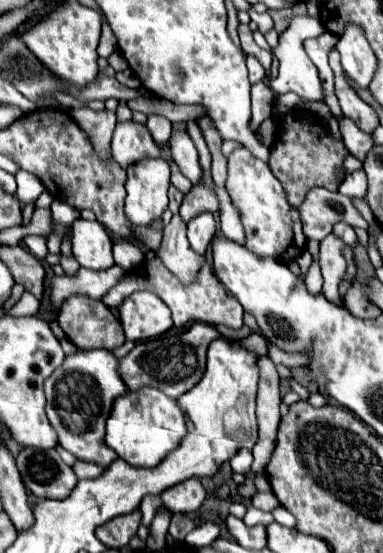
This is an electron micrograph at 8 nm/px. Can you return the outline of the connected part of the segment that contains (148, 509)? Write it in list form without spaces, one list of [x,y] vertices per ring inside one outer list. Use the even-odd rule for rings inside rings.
[[[144,497],[142,503],[140,503],[140,511],[142,511],[142,525],[150,529],[152,525],[152,519],[154,519],[154,513],[156,509],[160,507],[160,497]]]

